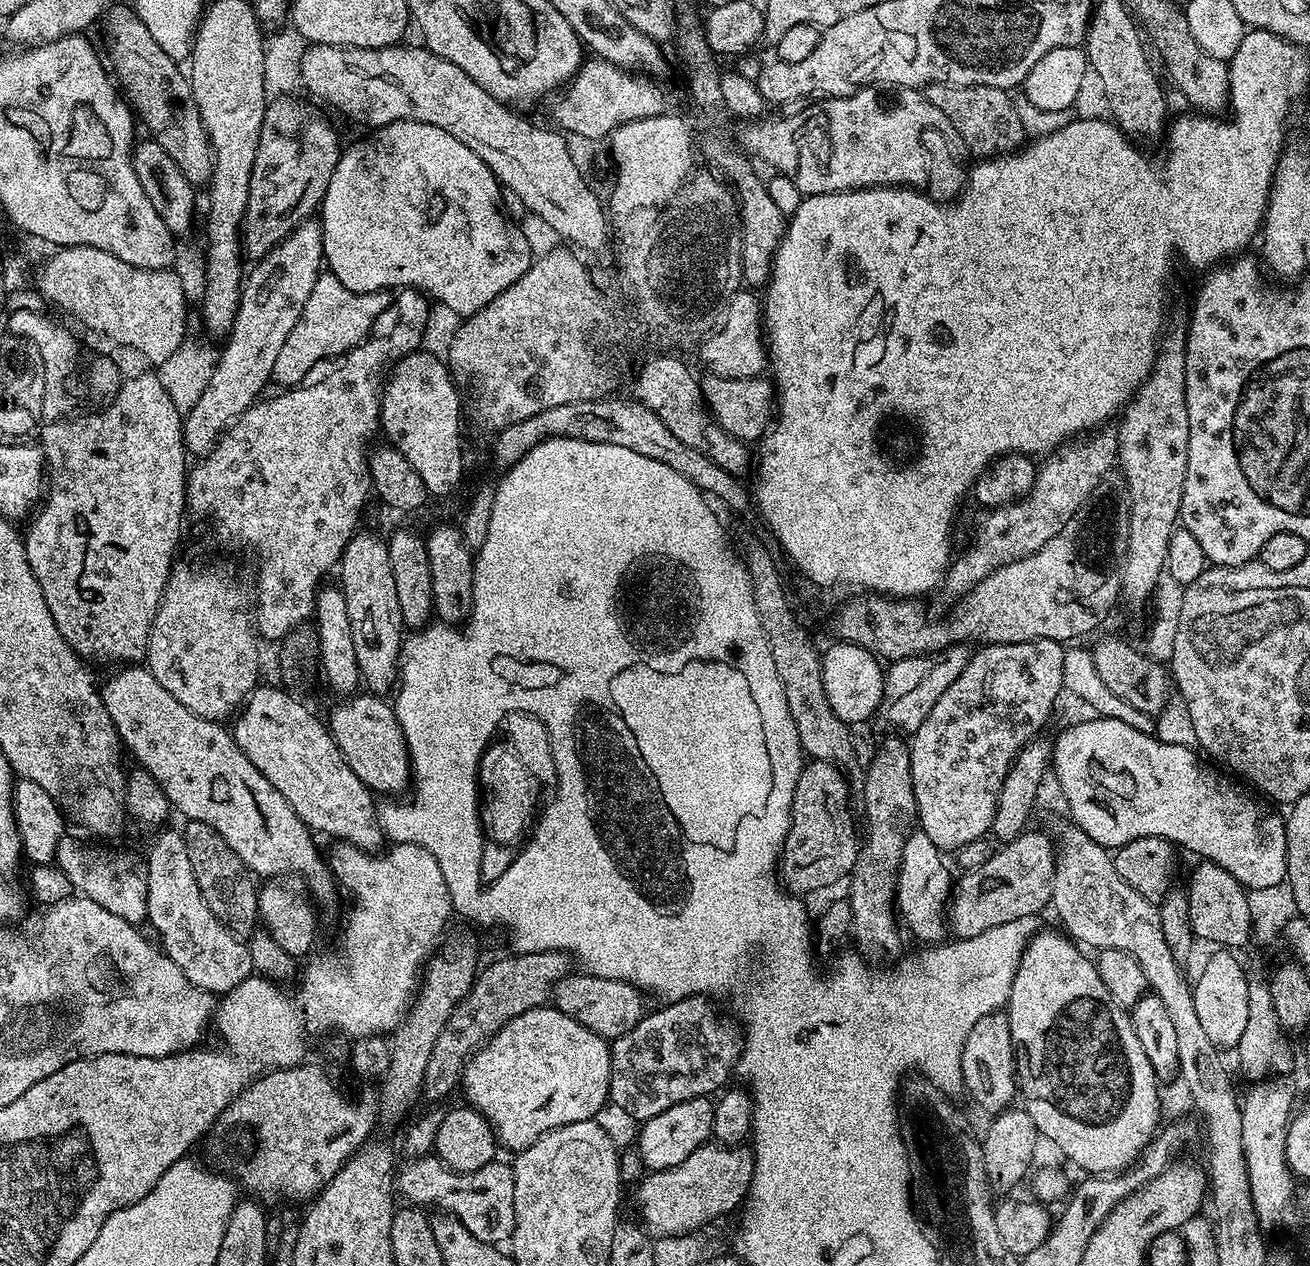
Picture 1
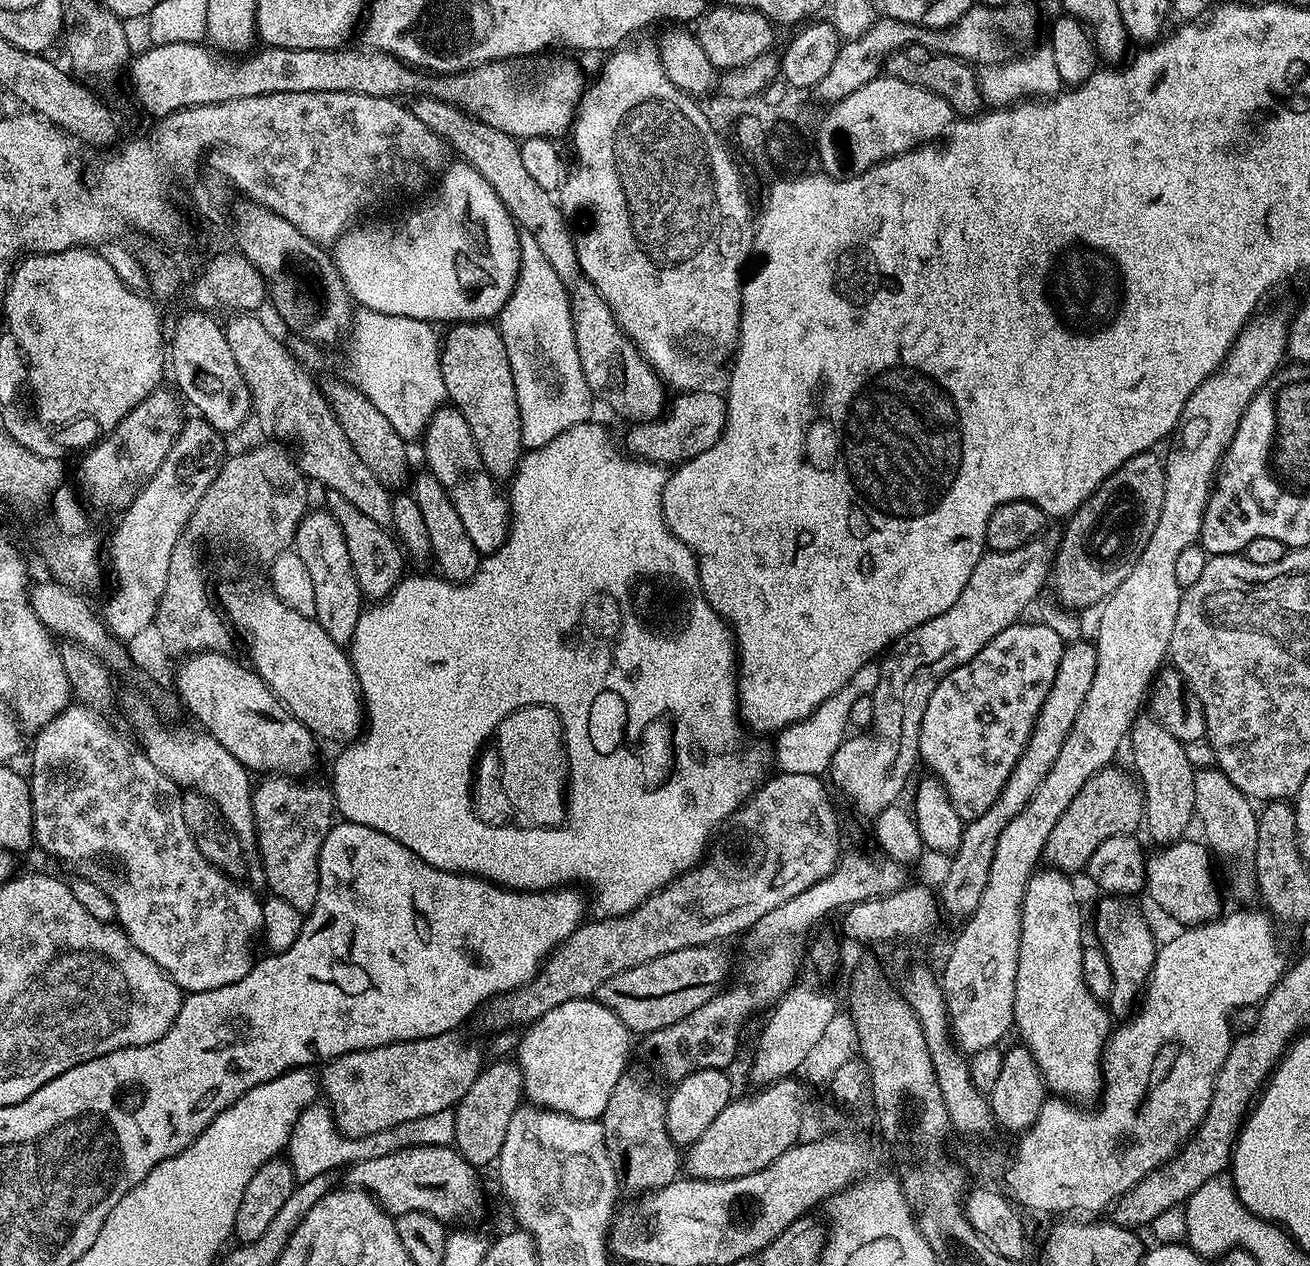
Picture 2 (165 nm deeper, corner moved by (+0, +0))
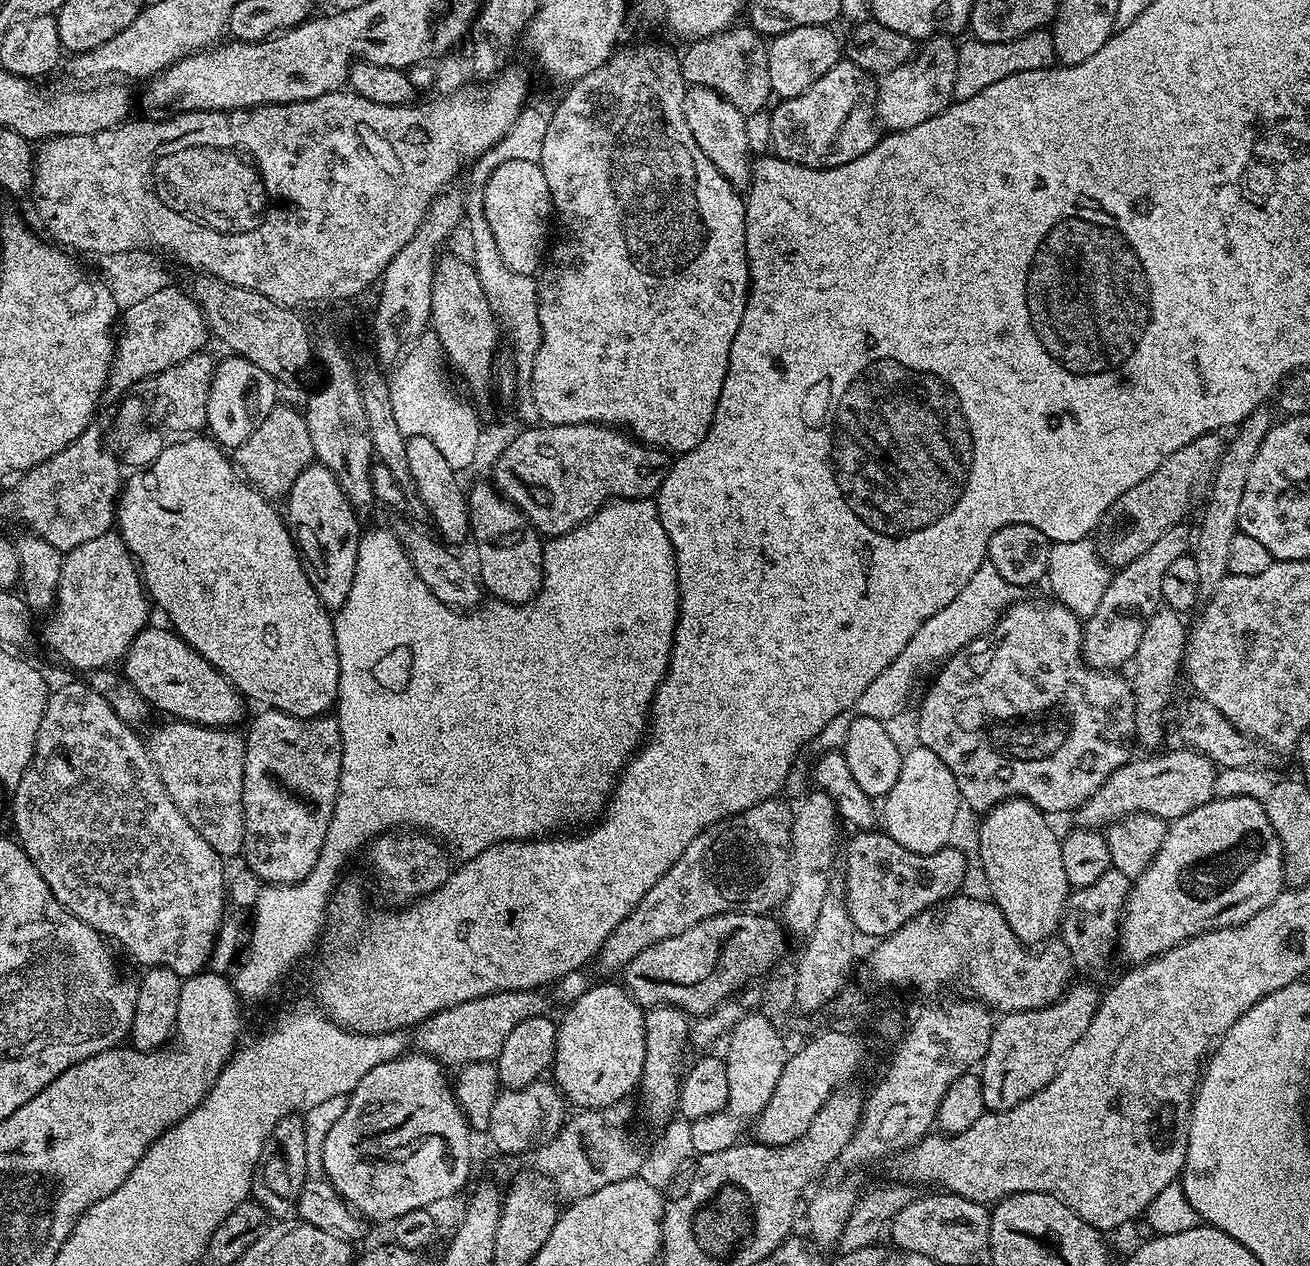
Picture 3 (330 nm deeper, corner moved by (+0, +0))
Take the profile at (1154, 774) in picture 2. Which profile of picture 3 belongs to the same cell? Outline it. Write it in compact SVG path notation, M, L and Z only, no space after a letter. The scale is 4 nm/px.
M1161 606L1149 620L1146 630L1142 634L1142 642L1138 642L1138 650L1132 655L1130 669L1130 683L1134 694L1134 714L1136 715L1136 740L1144 743L1148 750L1156 750L1164 740L1164 711L1168 708L1168 703L1172 700L1172 695L1176 692L1176 679L1182 676L1182 665L1186 655L1186 647L1190 635L1189 629L1184 628L1185 617L1181 613L1175 612L1172 608Z

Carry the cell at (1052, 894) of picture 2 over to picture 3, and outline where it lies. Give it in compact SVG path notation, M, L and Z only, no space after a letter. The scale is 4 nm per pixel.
M1004 800L983 817L980 824L980 864L984 867L984 880L992 891L991 903L1000 909L1020 943L1039 946L1057 935L1064 919L1064 904L1068 901L1070 885L1062 867L1061 837L1048 825L1049 817L1028 800Z

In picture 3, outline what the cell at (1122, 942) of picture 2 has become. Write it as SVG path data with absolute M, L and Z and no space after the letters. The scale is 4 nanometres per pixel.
M1111 867L1098 878L1098 882L1090 882L1090 886L1069 891L1068 901L1064 904L1064 919L1058 929L1058 939L1070 950L1073 969L1077 973L1085 972L1088 976L1104 976L1112 964L1112 952L1117 951L1120 934L1120 919L1124 917L1124 903L1128 901L1128 893L1132 890L1133 877L1122 874Z

